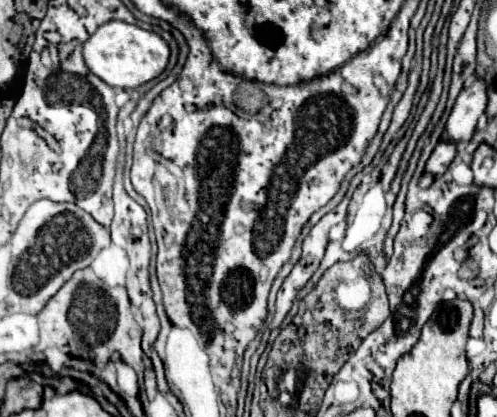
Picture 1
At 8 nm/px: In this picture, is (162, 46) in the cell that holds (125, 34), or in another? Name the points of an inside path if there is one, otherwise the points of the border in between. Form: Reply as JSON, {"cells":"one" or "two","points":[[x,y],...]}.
{"cells":"one","points":[[136,34]]}

